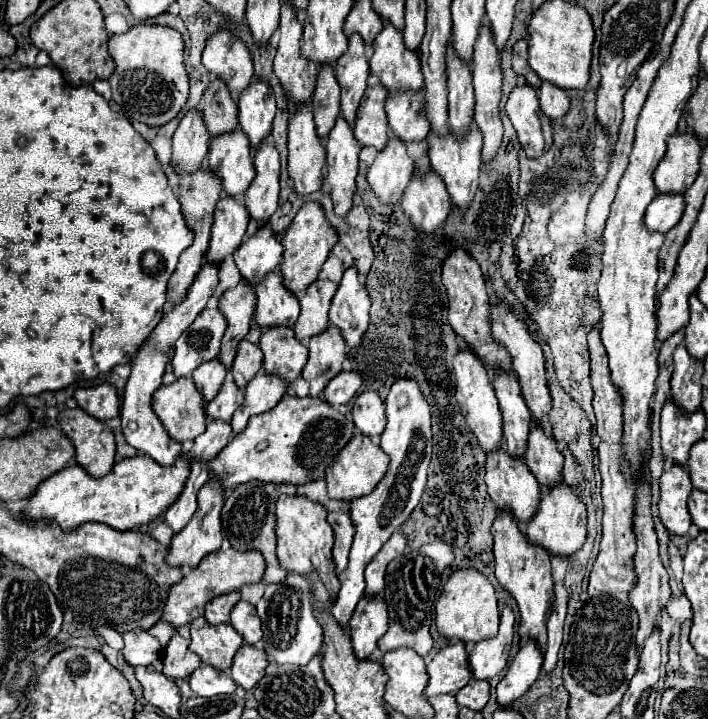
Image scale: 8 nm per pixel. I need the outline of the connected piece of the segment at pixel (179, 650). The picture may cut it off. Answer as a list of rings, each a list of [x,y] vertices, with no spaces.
[[[175,633],[163,651],[163,675],[171,679],[187,679],[199,665],[201,659],[189,651],[189,641]]]

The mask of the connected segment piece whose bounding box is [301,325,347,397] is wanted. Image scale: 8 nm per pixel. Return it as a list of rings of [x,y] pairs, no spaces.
[[[329,325],[321,335],[313,335],[309,339],[309,361],[301,371],[301,377],[305,377],[311,383],[311,395],[319,397],[323,387],[341,373],[341,363],[347,357],[347,345],[345,339],[341,339],[341,331],[337,327]]]

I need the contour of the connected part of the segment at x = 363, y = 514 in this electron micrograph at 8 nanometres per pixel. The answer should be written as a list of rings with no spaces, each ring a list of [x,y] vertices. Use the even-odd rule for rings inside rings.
[[[411,379],[395,381],[385,399],[385,415],[387,415],[387,425],[385,425],[385,431],[381,433],[381,449],[391,457],[391,463],[385,477],[377,483],[375,491],[351,501],[351,517],[357,533],[353,537],[353,545],[349,551],[349,565],[339,575],[341,591],[335,603],[331,605],[333,617],[345,629],[349,627],[349,617],[365,591],[363,571],[367,563],[373,559],[373,555],[377,555],[377,551],[391,537],[391,533],[397,527],[401,527],[401,523],[417,507],[427,481],[427,465],[431,459],[431,445],[433,445],[431,411],[429,411],[429,403],[423,399],[419,391],[419,385]]]

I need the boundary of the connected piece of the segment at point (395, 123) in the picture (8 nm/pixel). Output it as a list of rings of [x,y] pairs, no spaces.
[[[423,89],[421,91],[405,91],[405,95],[389,95],[385,103],[387,119],[391,131],[403,139],[409,141],[423,141],[429,133],[429,121],[423,113]]]

